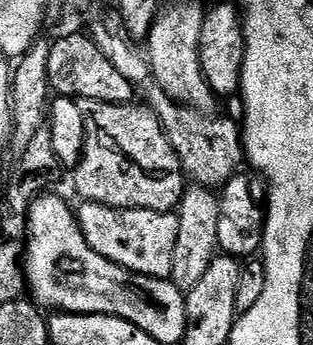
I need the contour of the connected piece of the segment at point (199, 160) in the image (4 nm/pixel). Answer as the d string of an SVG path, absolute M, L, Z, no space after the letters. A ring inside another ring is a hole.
M152 87L146 100L169 141L175 155L179 157L185 178L197 186L218 189L237 174L237 165L244 161L243 136L239 124L226 117L212 117L208 114L171 99L164 90Z

